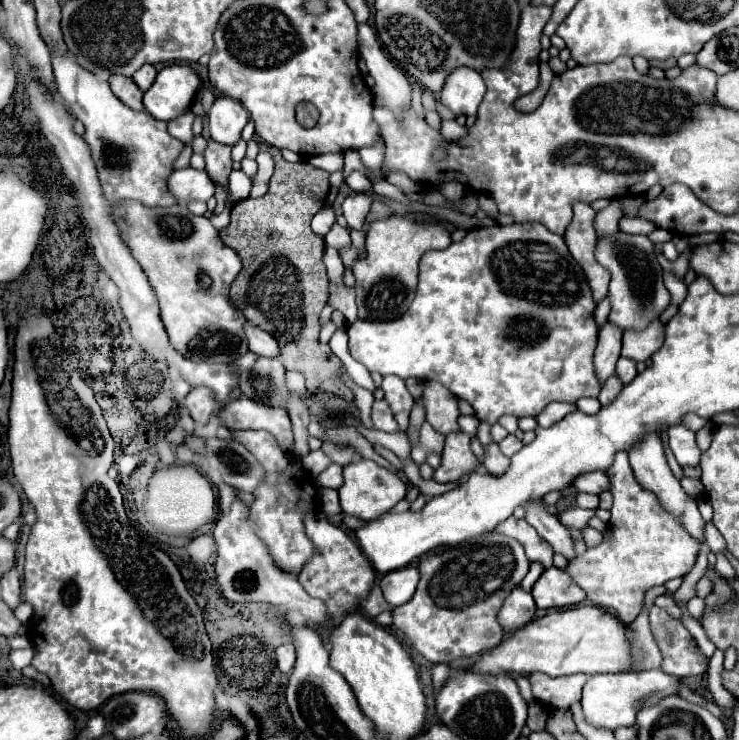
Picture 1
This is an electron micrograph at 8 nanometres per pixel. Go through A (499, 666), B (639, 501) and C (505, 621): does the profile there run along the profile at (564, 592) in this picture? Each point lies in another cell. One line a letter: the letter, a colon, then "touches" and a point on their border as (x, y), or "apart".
A: touches (567, 607)
B: touches (575, 584)
C: touches (534, 599)

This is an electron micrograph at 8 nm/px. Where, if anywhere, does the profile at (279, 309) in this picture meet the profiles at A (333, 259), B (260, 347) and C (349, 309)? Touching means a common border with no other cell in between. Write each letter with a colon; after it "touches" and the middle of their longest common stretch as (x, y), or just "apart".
A: touches (325, 266)
B: touches (266, 332)
C: touches (329, 293)

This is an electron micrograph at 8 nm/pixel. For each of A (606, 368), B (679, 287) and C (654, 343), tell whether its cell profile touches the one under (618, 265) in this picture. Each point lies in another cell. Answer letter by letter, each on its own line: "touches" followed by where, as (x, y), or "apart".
A: touches (615, 325)
B: touches (666, 287)
C: touches (640, 329)

